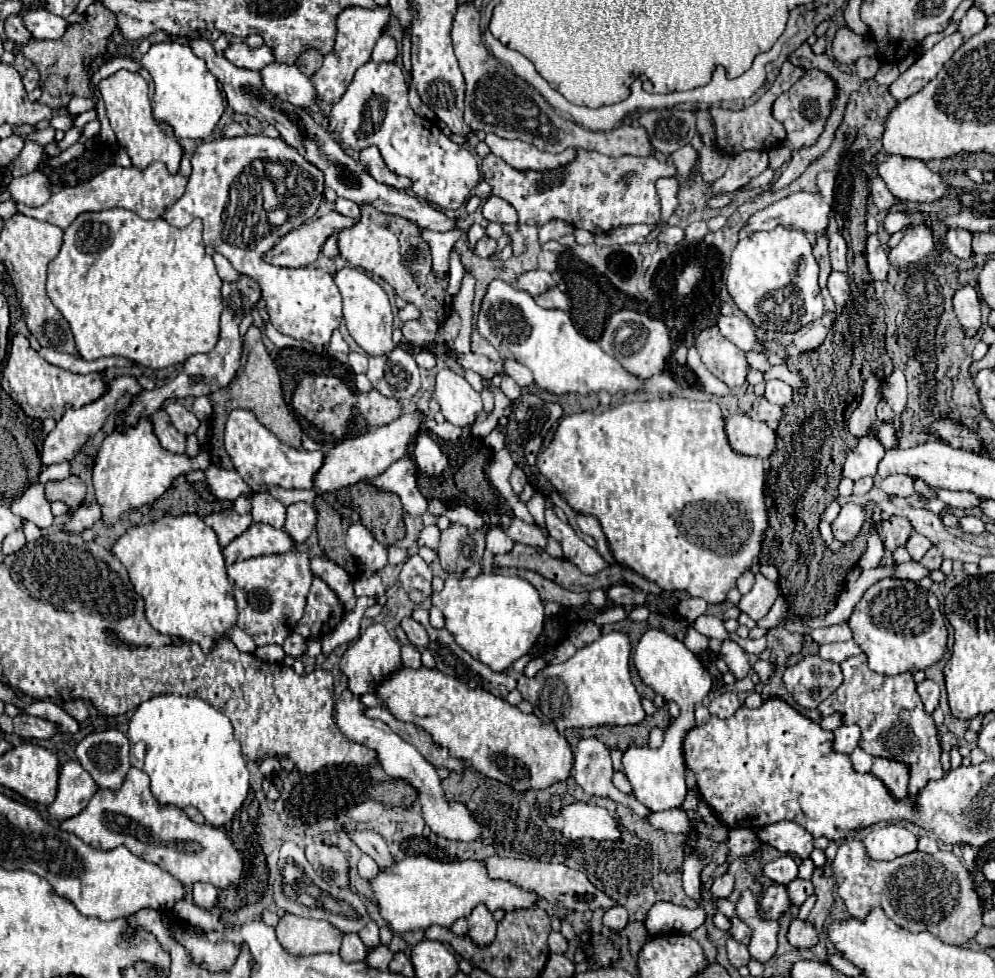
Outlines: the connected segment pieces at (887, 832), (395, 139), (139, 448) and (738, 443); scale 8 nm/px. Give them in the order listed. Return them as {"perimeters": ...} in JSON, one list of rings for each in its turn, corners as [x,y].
{"perimeters":[[[[894,823],[872,829],[864,839],[868,855],[876,861],[892,861],[896,857],[908,855],[916,851],[916,843],[918,839],[908,829]]],[[[368,61],[362,65],[346,93],[334,103],[328,121],[346,147],[362,151],[376,145],[390,171],[408,177],[412,191],[420,199],[442,209],[458,209],[480,181],[478,163],[472,153],[450,141],[438,125],[412,111],[408,105],[408,85],[396,63]]],[[[140,419],[138,427],[132,427],[126,433],[114,431],[104,439],[94,465],[94,489],[96,489],[96,499],[102,505],[102,519],[108,525],[112,525],[120,519],[122,513],[130,509],[140,509],[146,503],[154,503],[172,485],[172,481],[178,475],[198,469],[206,471],[210,465],[212,461],[206,449],[200,449],[194,459],[186,453],[176,455],[164,451],[148,419]]],[[[738,413],[738,415],[732,415],[726,419],[726,437],[728,437],[728,443],[730,447],[736,451],[736,453],[742,453],[742,455],[750,455],[750,457],[762,457],[762,459],[768,459],[774,451],[774,431],[762,423],[762,421],[752,421],[748,415],[744,413]]]]}

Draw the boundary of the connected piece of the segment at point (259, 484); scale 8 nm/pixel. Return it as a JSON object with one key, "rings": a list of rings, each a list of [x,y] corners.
{"rings":[[[234,409],[228,415],[226,431],[224,431],[224,447],[232,459],[234,469],[240,477],[250,485],[252,491],[268,491],[272,487],[282,489],[312,489],[314,471],[322,465],[322,451],[304,451],[284,445],[274,433],[270,433],[252,411]]]}

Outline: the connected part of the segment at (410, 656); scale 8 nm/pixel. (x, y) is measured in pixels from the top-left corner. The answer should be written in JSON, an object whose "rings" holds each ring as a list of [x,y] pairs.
{"rings":[[[412,645],[402,647],[402,665],[404,667],[412,667],[412,669],[422,667],[422,663],[420,663],[420,651],[416,647],[412,647]]]}

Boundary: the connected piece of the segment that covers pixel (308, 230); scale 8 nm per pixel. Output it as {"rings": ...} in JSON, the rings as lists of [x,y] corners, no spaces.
{"rings":[[[332,211],[286,233],[262,259],[278,267],[306,267],[316,261],[326,237],[340,233],[350,225],[354,225],[354,219]]]}

